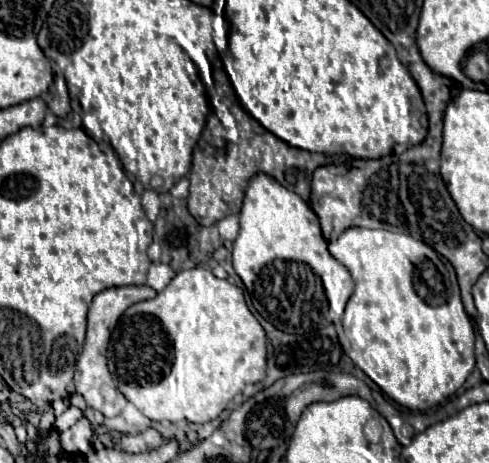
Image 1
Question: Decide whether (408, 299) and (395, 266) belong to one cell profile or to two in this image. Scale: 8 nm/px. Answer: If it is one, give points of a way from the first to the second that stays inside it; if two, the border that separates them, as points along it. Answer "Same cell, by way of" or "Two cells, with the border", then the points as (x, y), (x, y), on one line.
Same cell, by way of (406, 283)

